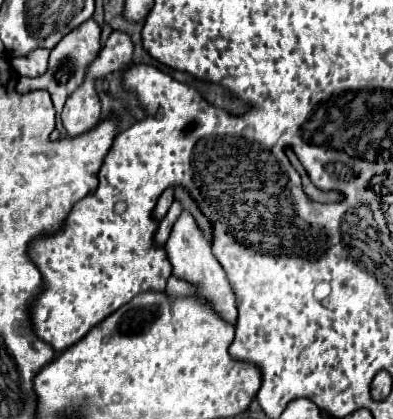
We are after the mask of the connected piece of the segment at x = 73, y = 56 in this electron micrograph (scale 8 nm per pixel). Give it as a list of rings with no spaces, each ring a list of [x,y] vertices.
[[[89,19],[85,21],[85,25],[79,25],[77,29],[73,29],[71,33],[65,35],[63,41],[57,43],[57,47],[51,51],[49,55],[49,67],[43,75],[31,79],[31,77],[21,77],[17,81],[17,91],[37,91],[37,89],[45,89],[49,91],[51,95],[51,101],[55,105],[55,111],[61,113],[67,97],[81,85],[83,77],[85,77],[85,71],[87,71],[87,65],[95,61],[95,57],[99,55],[101,51],[101,43],[99,43],[99,35],[101,35],[101,27]]]

